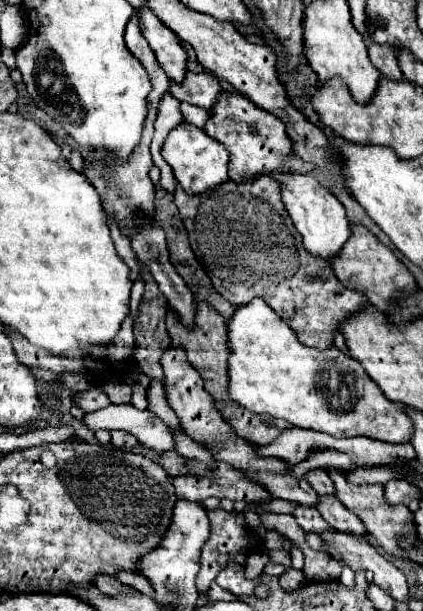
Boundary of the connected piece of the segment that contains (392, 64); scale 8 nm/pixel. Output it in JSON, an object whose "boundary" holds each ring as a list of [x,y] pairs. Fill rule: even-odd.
{"boundary":[[[373,42],[369,46],[369,58],[375,64],[375,68],[381,70],[383,76],[387,76],[391,80],[403,80],[403,74],[397,66],[397,54],[393,50],[389,50],[387,46],[379,46]]]}

